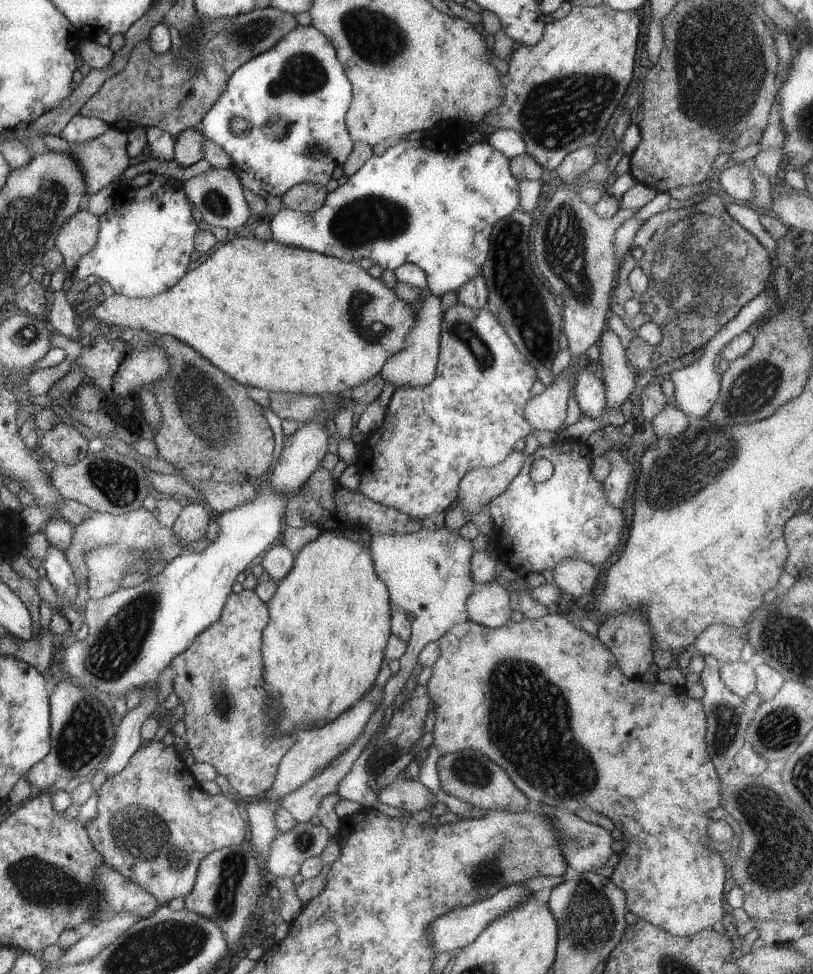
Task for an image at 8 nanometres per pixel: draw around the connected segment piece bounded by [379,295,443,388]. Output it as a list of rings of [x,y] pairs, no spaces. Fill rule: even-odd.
[[[432,295],[424,299],[420,310],[417,311],[415,325],[405,338],[405,349],[390,357],[379,372],[386,383],[392,383],[398,388],[425,387],[432,382],[439,359],[442,312],[443,306],[440,297]]]

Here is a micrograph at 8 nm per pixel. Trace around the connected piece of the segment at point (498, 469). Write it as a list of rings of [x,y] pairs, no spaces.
[[[512,451],[493,467],[479,467],[467,472],[460,481],[458,506],[470,515],[478,514],[493,498],[500,496],[522,470],[526,455]]]

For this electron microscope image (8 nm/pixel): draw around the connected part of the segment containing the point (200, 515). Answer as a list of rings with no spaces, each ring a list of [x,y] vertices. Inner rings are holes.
[[[195,500],[180,511],[171,530],[184,545],[188,545],[205,536],[206,524],[212,518],[214,514]]]

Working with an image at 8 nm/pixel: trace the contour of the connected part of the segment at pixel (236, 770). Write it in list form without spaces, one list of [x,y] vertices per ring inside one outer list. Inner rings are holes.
[[[255,589],[240,593],[231,592],[226,599],[220,618],[203,630],[195,641],[171,662],[169,674],[180,702],[185,706],[183,717],[187,726],[185,740],[188,749],[199,763],[210,763],[217,773],[229,780],[229,793],[235,797],[256,798],[262,796],[275,781],[282,757],[295,744],[294,734],[276,737],[271,730],[268,695],[263,681],[263,654],[261,636],[269,621],[269,606]]]

